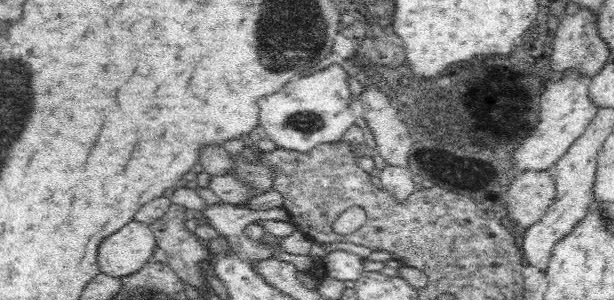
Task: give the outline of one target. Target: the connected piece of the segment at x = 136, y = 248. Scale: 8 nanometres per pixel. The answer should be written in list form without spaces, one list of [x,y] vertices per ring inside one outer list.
[[[133,219],[105,237],[97,249],[97,264],[102,273],[121,278],[142,269],[156,246],[149,224]]]

